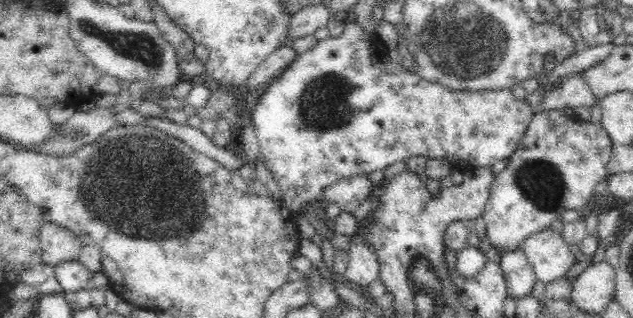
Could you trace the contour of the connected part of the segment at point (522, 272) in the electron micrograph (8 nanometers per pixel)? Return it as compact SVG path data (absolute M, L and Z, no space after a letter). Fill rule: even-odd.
M522 247L501 252L500 268L505 276L509 297L520 299L530 296L537 279Z

